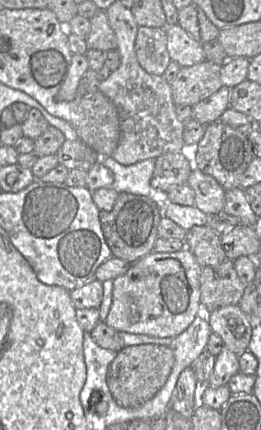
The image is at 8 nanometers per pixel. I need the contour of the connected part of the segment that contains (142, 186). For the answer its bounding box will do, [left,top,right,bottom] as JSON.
[100,156,160,198]

